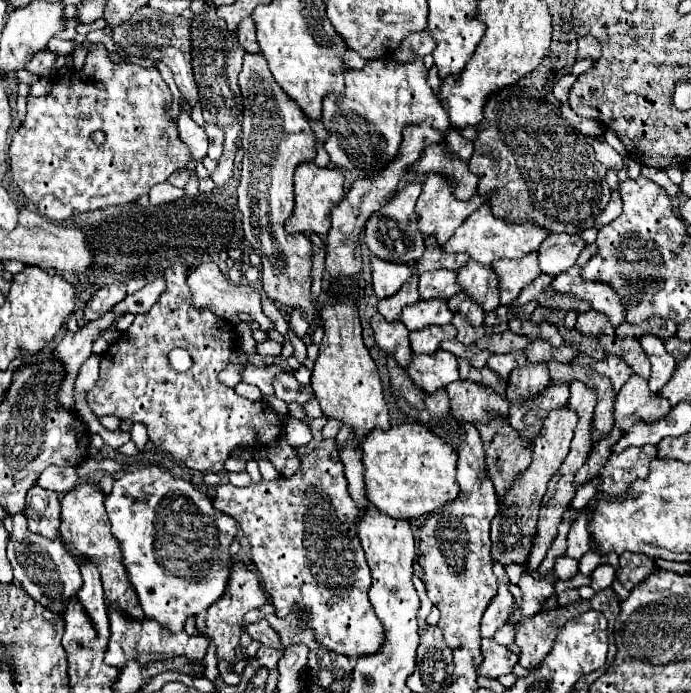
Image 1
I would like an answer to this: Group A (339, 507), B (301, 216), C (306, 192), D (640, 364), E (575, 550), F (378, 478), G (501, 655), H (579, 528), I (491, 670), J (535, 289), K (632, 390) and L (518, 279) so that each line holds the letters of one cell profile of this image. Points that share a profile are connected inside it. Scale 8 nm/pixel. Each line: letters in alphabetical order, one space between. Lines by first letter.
A
B C
D
E H
F
G I
J
K
L

